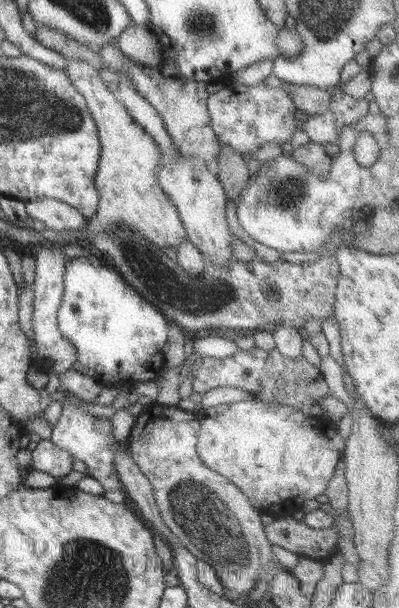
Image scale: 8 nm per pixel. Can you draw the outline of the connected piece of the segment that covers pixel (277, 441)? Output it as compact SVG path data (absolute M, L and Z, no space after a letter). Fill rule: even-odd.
M258 399L229 402L221 406L202 409L197 414L200 429L196 449L201 460L212 471L229 479L261 513L283 515L297 498L311 500L324 494L335 470L342 464L342 452L346 440L337 433L336 424L325 415L310 417L294 407L267 403Z

